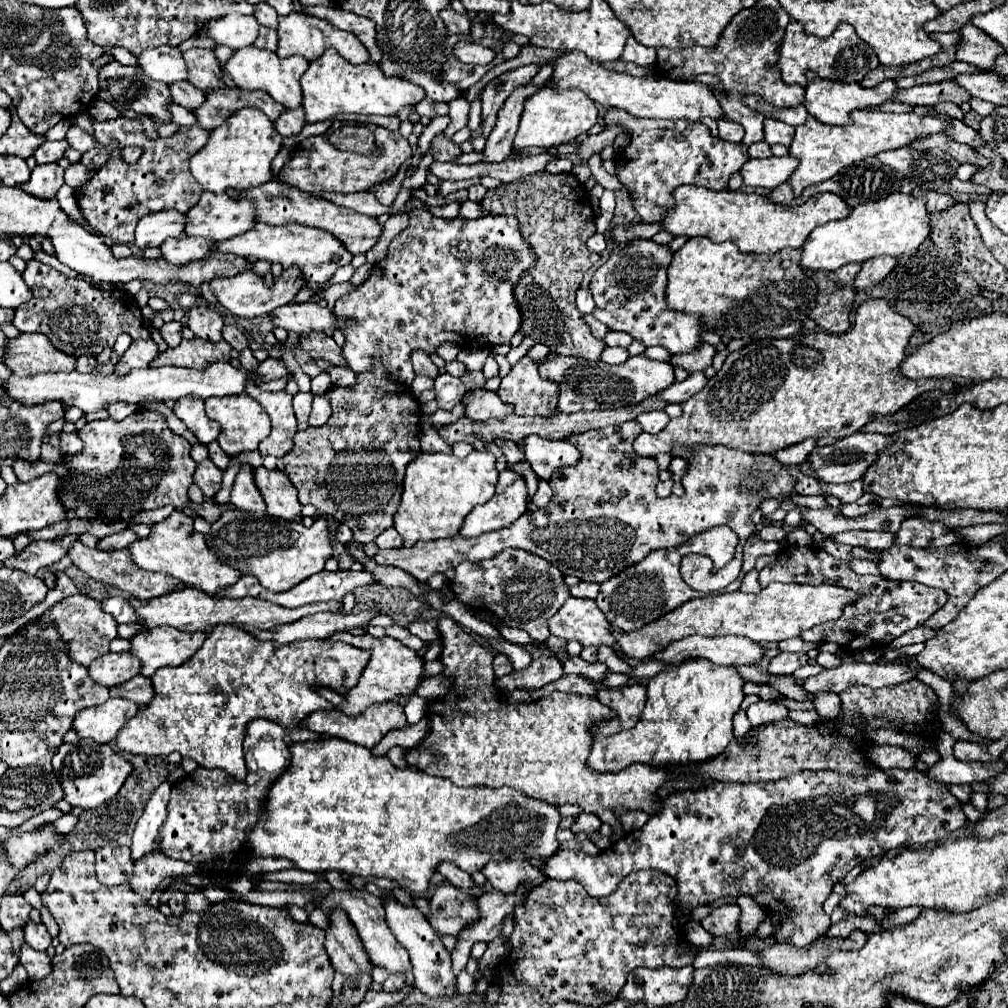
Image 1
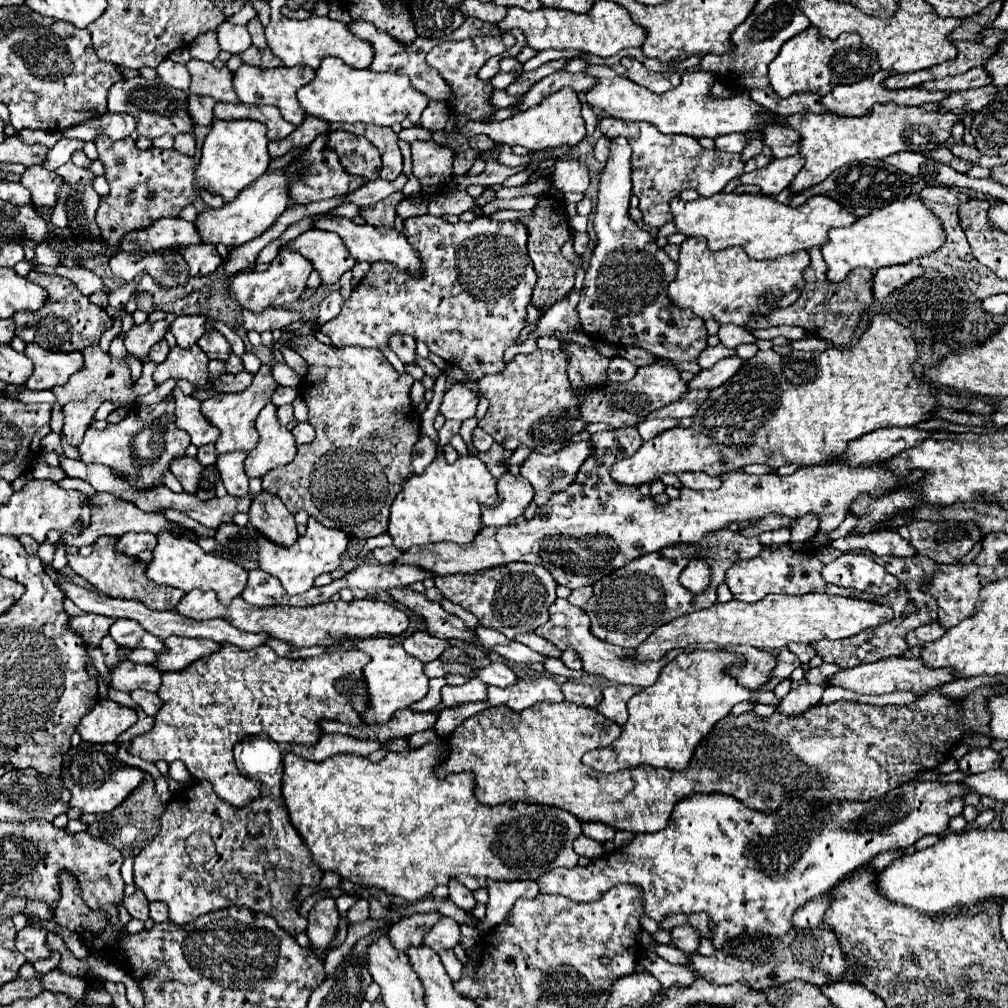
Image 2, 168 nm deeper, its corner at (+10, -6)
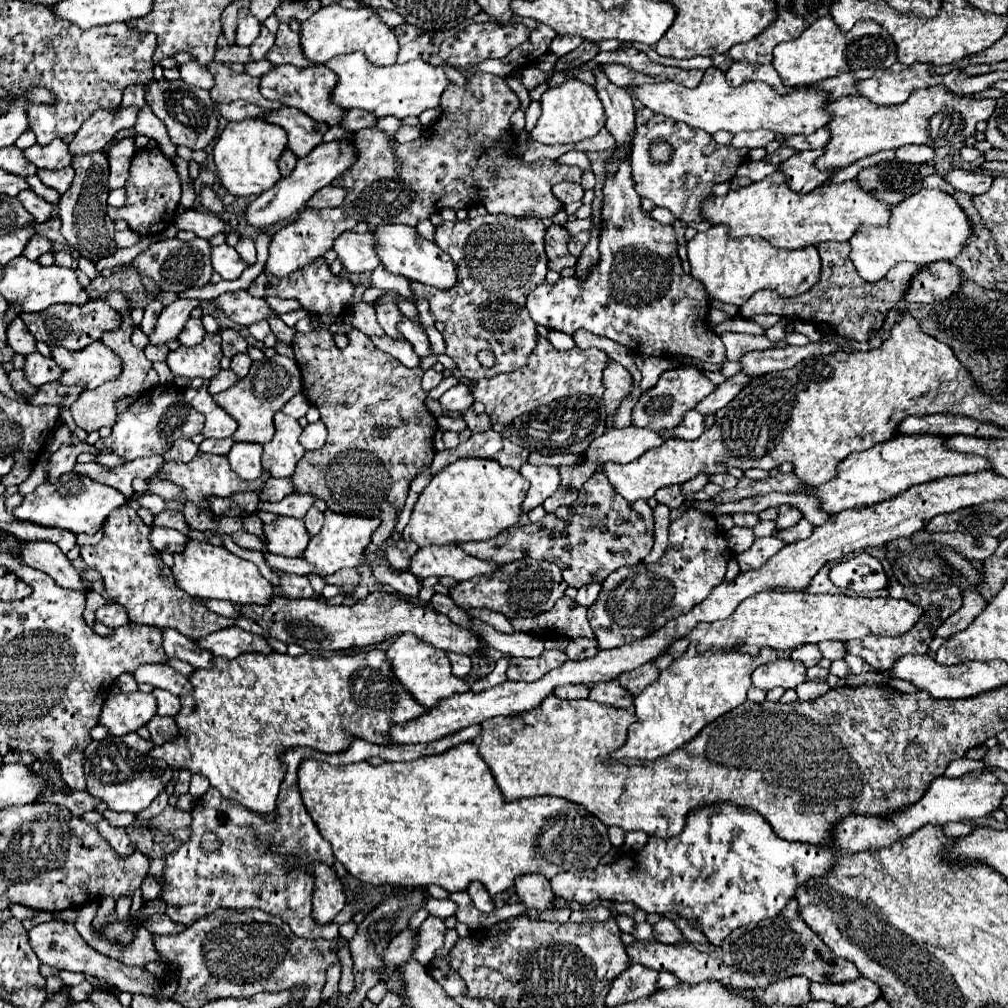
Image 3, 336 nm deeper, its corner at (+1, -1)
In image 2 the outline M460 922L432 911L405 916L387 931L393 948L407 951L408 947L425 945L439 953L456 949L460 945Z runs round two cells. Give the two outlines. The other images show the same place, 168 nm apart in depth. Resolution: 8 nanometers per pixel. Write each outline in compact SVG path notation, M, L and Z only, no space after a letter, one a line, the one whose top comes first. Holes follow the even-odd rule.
M437 911L402 917L387 931L389 940L392 941L393 948L397 948L397 951L407 951L411 945L422 945L423 938L429 929L432 929L433 925L441 919L443 915Z
M443 917L440 921L429 929L424 936L422 945L432 948L434 952L439 953L456 949L456 945L460 945L460 922L450 917Z

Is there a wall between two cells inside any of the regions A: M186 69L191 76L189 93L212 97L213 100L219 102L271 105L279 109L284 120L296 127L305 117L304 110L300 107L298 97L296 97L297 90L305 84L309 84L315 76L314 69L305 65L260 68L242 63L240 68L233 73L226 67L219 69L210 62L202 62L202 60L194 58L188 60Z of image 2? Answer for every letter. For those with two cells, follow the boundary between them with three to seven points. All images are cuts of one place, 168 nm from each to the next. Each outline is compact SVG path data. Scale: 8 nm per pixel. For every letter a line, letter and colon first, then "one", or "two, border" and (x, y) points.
A: two, border (233, 73), (231, 82), (239, 102)

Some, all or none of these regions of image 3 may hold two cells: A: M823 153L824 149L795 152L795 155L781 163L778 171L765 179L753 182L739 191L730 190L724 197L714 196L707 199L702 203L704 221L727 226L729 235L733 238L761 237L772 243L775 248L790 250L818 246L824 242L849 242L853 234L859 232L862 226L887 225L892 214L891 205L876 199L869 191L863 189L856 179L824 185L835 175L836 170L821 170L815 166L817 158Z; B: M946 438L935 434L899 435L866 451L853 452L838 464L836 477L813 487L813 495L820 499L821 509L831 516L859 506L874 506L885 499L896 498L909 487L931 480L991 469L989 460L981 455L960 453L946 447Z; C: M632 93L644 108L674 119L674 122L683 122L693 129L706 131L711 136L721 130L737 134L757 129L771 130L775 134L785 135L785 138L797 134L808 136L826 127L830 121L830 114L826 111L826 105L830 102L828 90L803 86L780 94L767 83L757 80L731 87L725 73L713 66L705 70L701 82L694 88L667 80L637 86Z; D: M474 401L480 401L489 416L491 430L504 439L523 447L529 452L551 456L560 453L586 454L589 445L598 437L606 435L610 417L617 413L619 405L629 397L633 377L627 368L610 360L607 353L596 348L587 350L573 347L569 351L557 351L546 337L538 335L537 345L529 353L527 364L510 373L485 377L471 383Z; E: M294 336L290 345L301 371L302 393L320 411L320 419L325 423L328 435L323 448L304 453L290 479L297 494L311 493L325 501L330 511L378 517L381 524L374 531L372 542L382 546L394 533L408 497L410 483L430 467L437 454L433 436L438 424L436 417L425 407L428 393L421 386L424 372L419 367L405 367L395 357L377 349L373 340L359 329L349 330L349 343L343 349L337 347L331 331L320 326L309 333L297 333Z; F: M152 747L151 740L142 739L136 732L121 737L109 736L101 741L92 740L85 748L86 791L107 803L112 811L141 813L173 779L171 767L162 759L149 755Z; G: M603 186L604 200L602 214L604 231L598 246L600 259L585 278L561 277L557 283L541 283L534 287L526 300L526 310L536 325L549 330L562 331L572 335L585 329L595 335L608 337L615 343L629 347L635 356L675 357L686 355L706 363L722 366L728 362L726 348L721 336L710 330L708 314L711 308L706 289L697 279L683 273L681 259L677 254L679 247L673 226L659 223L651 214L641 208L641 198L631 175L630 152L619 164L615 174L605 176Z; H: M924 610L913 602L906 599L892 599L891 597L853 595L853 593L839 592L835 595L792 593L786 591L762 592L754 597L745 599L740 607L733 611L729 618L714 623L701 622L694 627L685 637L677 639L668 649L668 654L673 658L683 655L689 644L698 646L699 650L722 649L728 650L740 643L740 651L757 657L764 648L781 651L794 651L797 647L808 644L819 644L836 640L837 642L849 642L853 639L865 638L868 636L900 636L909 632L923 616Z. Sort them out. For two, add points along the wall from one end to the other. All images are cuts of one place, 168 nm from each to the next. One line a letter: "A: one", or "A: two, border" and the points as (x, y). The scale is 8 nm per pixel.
A: two, border (778, 170), (784, 174), (786, 182), (798, 192), (805, 193), (824, 185)
B: one
C: one
D: two, border (610, 360), (602, 373), (604, 391), (601, 395), (609, 417)
E: one
F: one
G: one
H: one

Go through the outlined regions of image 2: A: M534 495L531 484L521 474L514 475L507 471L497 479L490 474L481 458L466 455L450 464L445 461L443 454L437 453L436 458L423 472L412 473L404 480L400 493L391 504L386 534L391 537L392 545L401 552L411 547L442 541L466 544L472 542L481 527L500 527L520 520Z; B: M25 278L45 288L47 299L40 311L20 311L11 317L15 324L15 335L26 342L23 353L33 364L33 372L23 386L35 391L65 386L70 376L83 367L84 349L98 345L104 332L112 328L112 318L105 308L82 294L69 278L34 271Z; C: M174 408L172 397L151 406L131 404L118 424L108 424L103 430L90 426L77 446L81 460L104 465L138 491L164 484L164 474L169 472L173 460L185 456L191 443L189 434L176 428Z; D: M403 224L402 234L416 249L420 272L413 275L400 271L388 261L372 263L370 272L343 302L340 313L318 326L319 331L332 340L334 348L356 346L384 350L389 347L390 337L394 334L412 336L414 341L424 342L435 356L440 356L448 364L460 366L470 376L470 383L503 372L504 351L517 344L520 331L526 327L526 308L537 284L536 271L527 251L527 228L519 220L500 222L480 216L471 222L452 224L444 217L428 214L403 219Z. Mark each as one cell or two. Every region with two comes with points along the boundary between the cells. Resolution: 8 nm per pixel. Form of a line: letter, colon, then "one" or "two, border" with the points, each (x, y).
A: two, border (497, 479), (496, 492), (499, 501), (495, 506), (484, 505), (480, 509), (481, 526)
B: two, border (26, 344), (28, 342), (35, 342), (41, 347), (52, 351), (82, 351)
C: one
D: one

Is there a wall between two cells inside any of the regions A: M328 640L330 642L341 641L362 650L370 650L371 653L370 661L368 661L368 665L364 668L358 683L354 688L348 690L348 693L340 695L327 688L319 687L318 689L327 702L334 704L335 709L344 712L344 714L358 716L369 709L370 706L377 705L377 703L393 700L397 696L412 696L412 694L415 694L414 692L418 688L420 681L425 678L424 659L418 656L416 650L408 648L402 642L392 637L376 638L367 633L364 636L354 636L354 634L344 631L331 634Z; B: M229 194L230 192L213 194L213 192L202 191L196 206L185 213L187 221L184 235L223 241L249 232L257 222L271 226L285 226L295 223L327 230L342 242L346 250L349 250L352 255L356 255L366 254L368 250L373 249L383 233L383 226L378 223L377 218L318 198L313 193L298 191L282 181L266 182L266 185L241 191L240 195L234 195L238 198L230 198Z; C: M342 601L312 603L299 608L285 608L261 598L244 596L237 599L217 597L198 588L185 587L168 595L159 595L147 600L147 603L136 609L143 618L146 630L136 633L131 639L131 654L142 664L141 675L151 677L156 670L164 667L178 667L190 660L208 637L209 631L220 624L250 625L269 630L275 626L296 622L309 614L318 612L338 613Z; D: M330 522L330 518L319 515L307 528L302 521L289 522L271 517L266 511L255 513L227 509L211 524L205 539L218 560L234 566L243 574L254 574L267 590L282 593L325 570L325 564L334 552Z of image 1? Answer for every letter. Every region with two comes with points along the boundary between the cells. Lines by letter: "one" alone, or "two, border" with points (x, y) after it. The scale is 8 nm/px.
A: one
B: two, border (239, 195), (245, 196), (253, 202), (257, 221)
C: two, border (146, 629), (158, 625), (169, 625), (185, 631), (195, 631), (197, 629), (208, 631)
D: one

